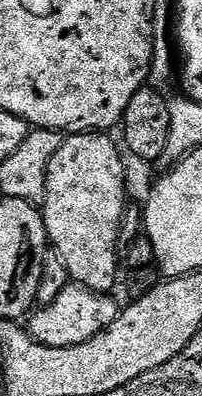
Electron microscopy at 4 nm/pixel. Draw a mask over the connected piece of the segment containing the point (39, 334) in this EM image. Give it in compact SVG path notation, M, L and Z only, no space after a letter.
M70 282L65 285L65 289L61 291L59 298L38 307L28 317L28 320L30 320L29 324L27 323L27 331L34 340L48 348L79 346L91 338L95 338L95 334L107 331L117 321L119 304L116 304L112 300L113 298L112 295L104 292L93 292L82 284Z

